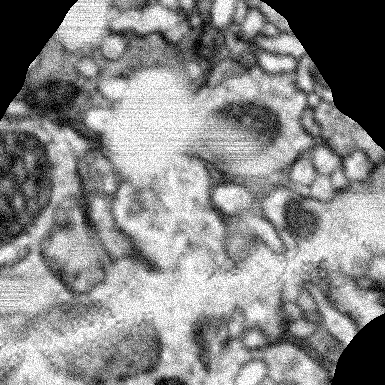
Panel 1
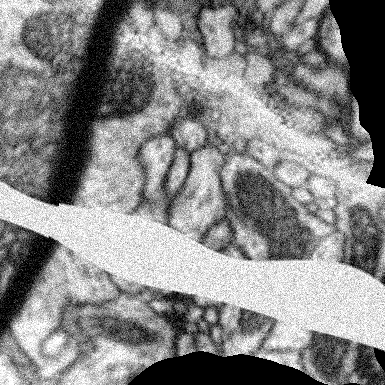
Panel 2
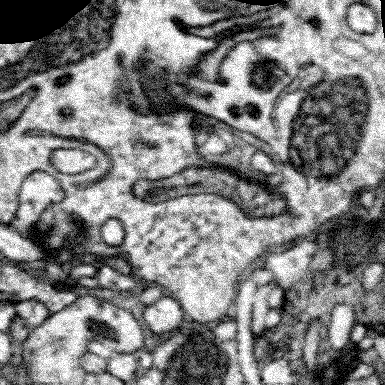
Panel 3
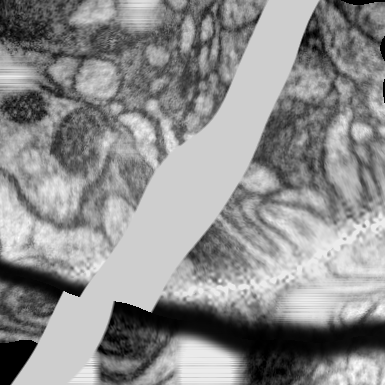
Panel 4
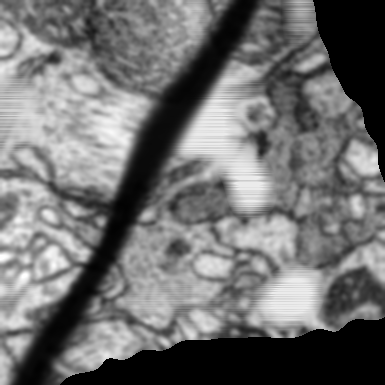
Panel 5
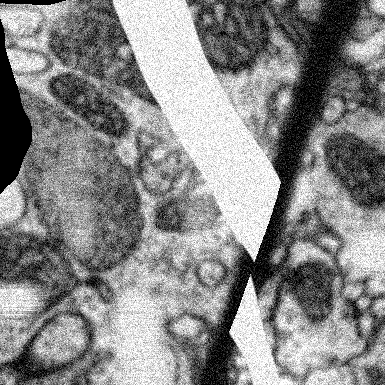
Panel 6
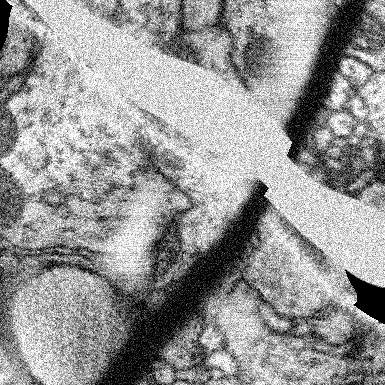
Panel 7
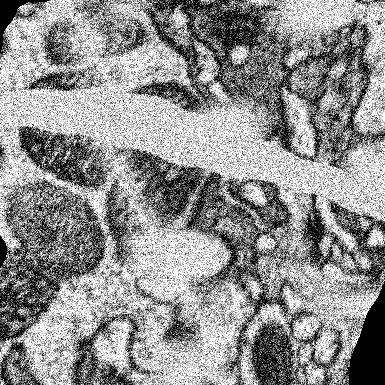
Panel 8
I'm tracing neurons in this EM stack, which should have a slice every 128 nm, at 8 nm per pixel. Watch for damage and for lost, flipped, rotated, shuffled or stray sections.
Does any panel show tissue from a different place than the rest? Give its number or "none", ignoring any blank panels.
7

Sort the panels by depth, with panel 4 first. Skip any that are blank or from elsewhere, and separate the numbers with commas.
4, 8, 2, 5, 6, 1, 3

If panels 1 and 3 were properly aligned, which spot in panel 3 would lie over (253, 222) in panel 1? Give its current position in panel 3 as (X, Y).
(132, 298)

